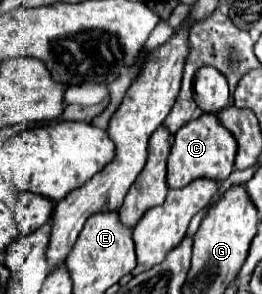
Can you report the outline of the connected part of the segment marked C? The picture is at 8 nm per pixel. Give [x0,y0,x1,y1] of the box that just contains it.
[167,113,237,189]

